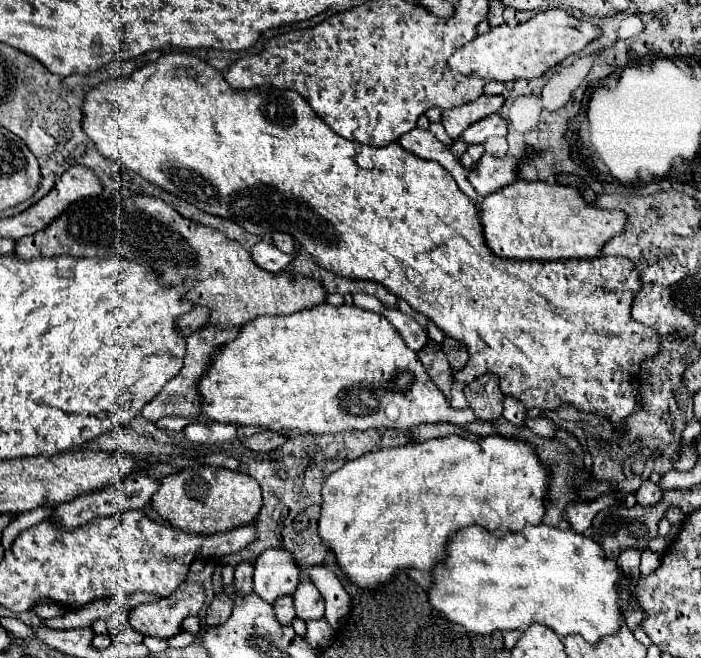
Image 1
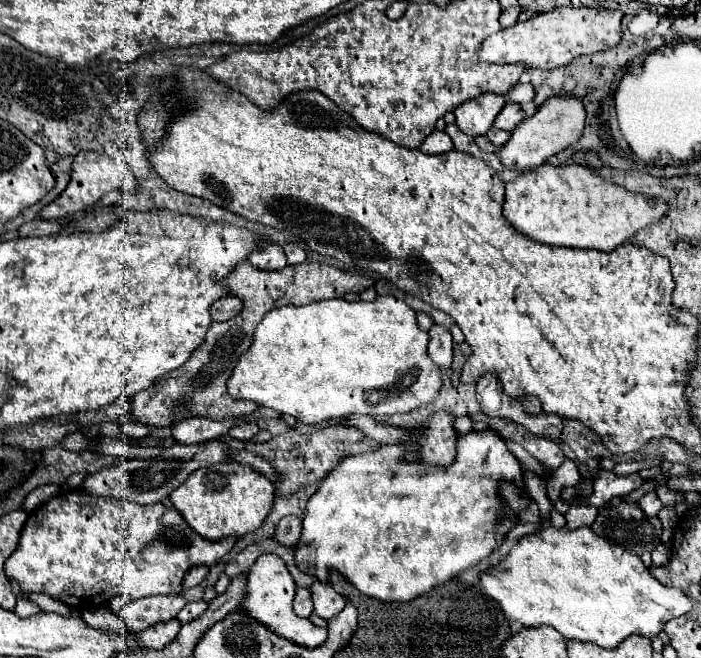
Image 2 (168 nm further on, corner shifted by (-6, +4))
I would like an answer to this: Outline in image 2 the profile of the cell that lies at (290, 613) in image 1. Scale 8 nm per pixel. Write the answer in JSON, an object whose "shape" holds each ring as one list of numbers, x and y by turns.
{"shape":[[298,588,296,598,294,598,294,612,300,618,308,618,312,614,312,598,308,588]]}

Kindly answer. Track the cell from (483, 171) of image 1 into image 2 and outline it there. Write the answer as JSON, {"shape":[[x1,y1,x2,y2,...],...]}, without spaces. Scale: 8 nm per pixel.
{"shape":[[574,96,552,98,546,104,542,104,540,110,532,118,526,118,512,130,510,138,498,150,498,158,504,164,504,168,508,168,508,170,524,172,524,170,536,168,536,166,544,164,550,156,566,150,570,144,574,144,582,136,584,118,586,118,584,104,578,98,574,98]]}

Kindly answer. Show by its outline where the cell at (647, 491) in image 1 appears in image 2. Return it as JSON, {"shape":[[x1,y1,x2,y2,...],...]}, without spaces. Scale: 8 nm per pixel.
{"shape":[[656,492,644,494,644,496,638,500,638,504,640,504,640,508,642,508,648,516,656,516,656,514,660,512,660,508,662,508,662,502,660,502,660,498,656,496]]}

